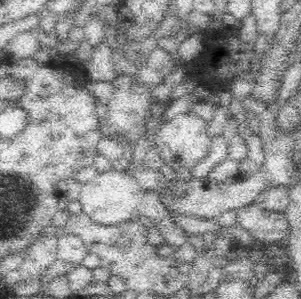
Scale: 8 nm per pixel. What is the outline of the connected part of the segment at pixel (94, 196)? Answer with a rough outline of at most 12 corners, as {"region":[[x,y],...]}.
{"region":[[122,166],[82,185],[93,223],[128,221],[143,186]]}

